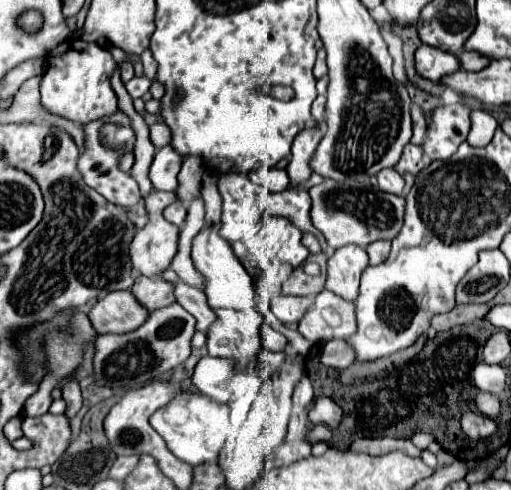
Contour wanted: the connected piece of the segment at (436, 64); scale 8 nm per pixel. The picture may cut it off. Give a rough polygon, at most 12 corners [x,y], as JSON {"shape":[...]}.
{"shape":[[421,45],[415,69],[429,81],[439,81],[459,69],[455,55]]}

